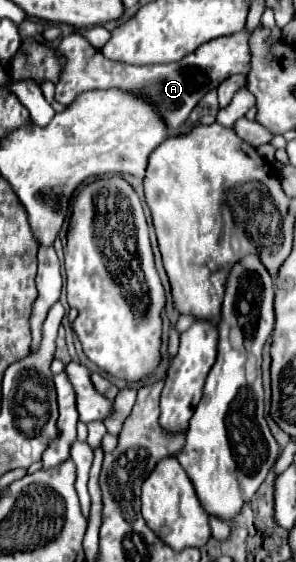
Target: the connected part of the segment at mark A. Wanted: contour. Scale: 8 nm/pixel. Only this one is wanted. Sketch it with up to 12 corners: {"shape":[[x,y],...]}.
{"shape":[[251,31],[219,37],[167,65],[103,57],[61,39],[55,101],[121,87],[155,101],[171,129],[199,99],[251,67]]}

